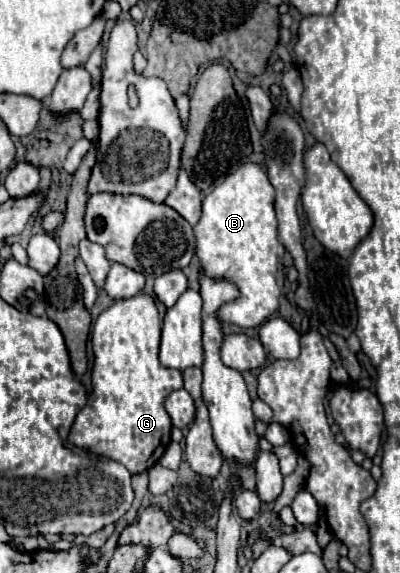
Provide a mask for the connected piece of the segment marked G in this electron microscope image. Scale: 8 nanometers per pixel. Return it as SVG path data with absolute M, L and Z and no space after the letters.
M147 294L115 300L99 314L91 334L93 390L69 432L73 446L121 462L131 474L159 462L171 442L171 418L163 402L173 390L183 388L181 372L159 364L159 338L161 318L155 300Z

